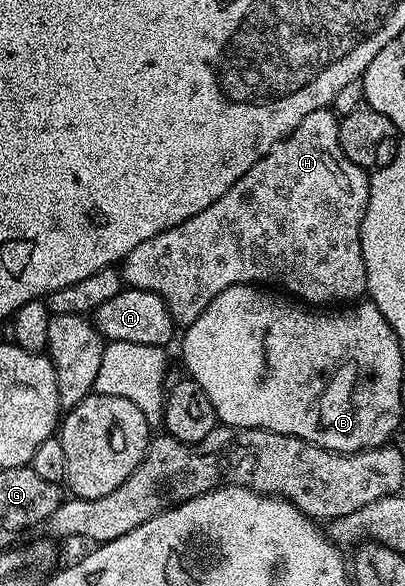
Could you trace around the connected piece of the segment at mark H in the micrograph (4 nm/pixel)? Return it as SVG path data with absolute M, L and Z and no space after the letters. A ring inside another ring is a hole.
M331 109L315 111L309 113L307 117L302 117L302 121L294 130L282 142L274 145L274 149L270 149L270 153L266 153L264 159L258 160L250 169L246 169L246 173L242 173L242 177L238 177L238 181L234 181L234 185L230 185L230 189L226 189L226 193L222 193L222 197L218 197L218 201L214 201L214 205L210 205L210 209L202 209L202 213L194 213L194 217L182 221L182 225L174 225L146 241L142 241L142 245L138 245L138 249L131 251L122 261L123 282L128 287L137 287L143 291L160 295L162 301L166 301L166 305L170 309L172 320L181 328L186 328L194 321L198 321L198 313L202 313L202 309L206 309L206 305L210 305L210 301L214 301L214 297L218 297L218 293L222 289L230 289L230 285L239 283L276 285L272 283L280 282L285 287L283 290L289 296L308 305L348 305L359 300L368 290L366 265L360 244L360 226L368 204L370 175L365 168L350 161L346 153L342 151L342 145L339 144L339 127L340 119Z

